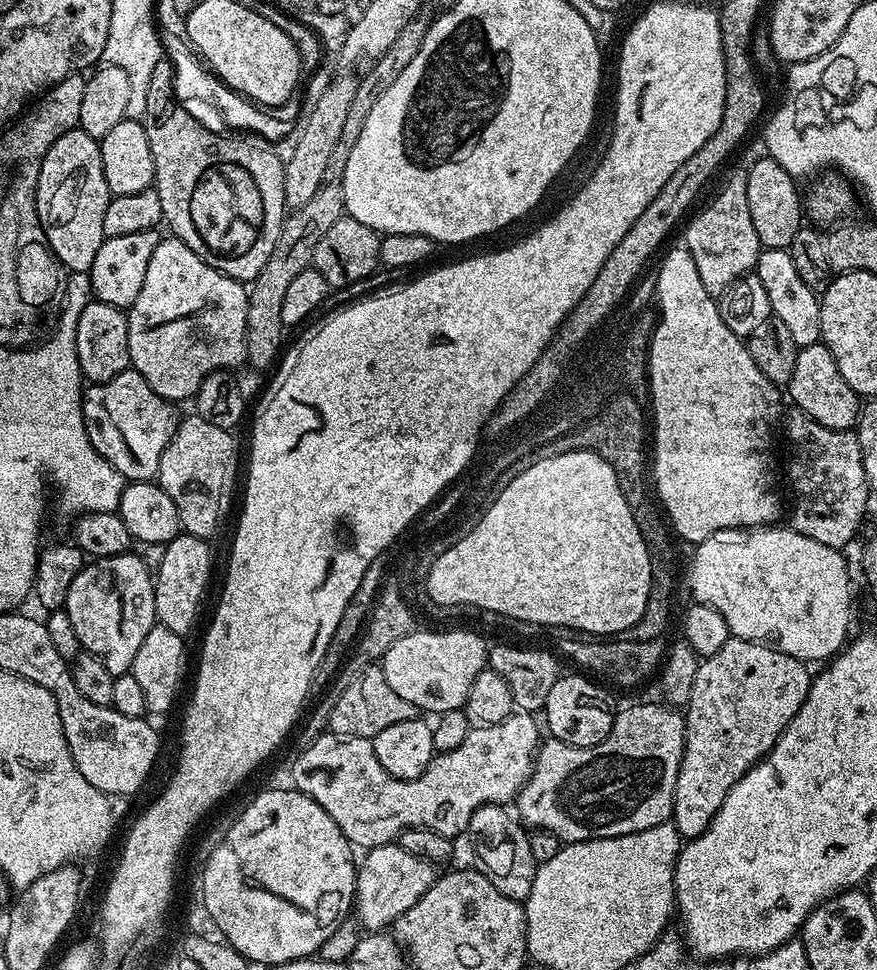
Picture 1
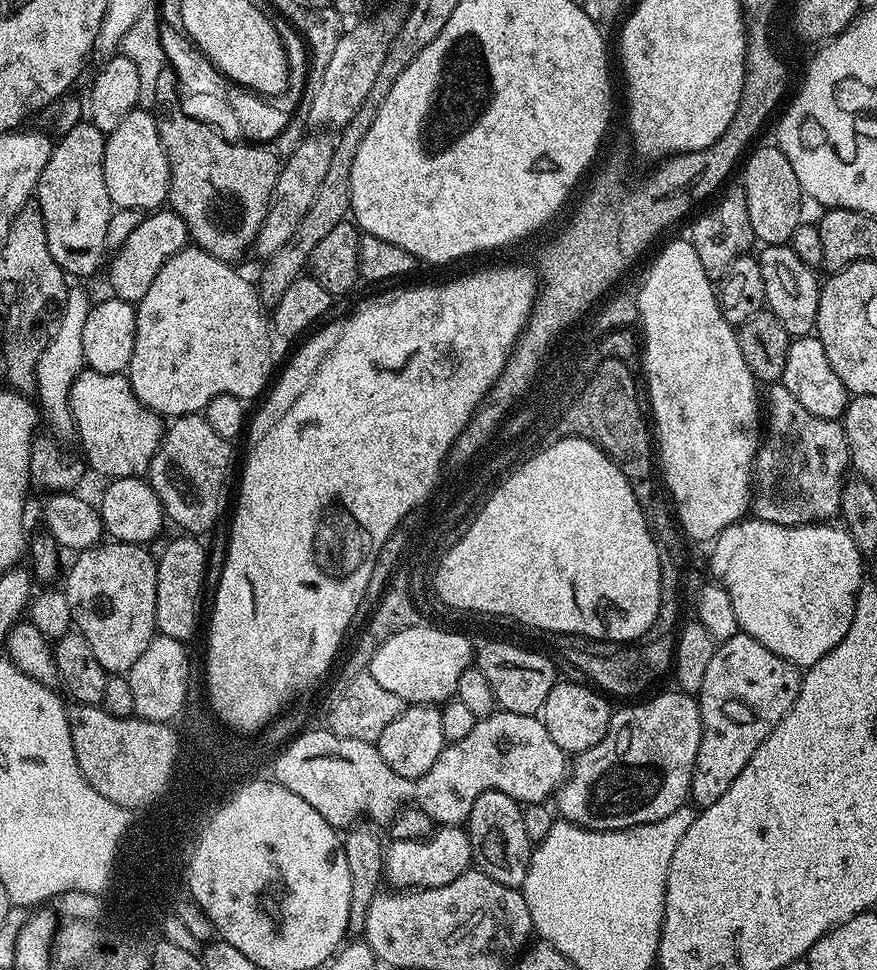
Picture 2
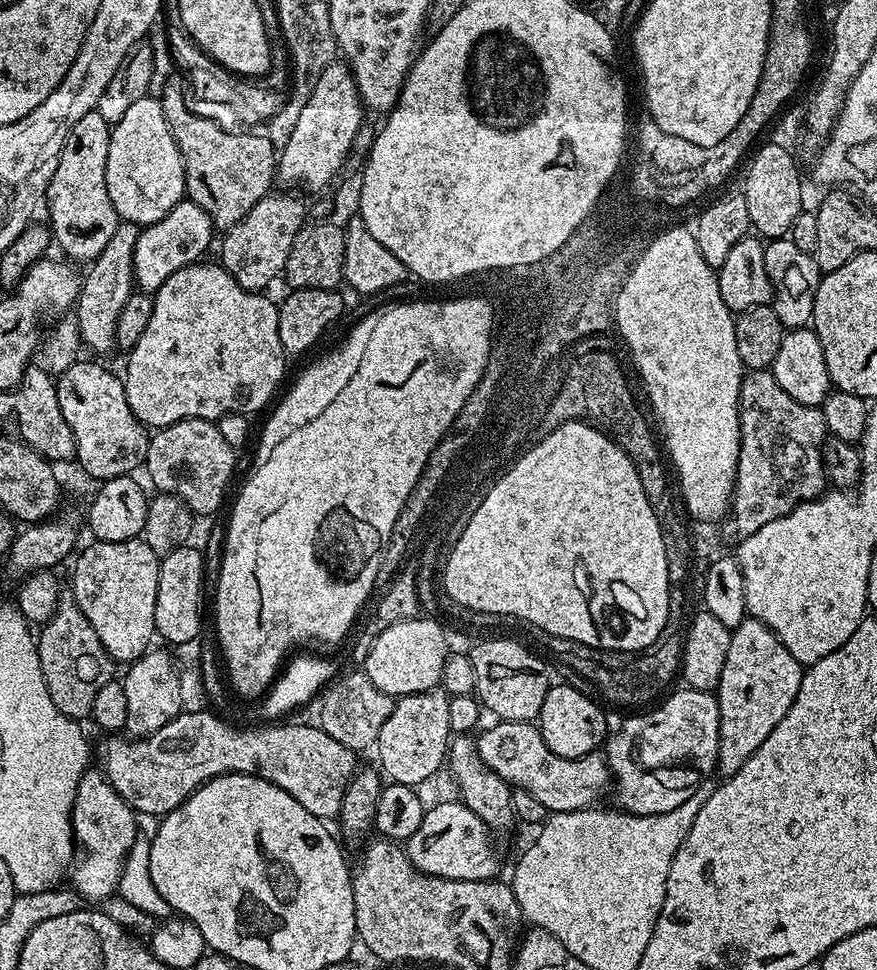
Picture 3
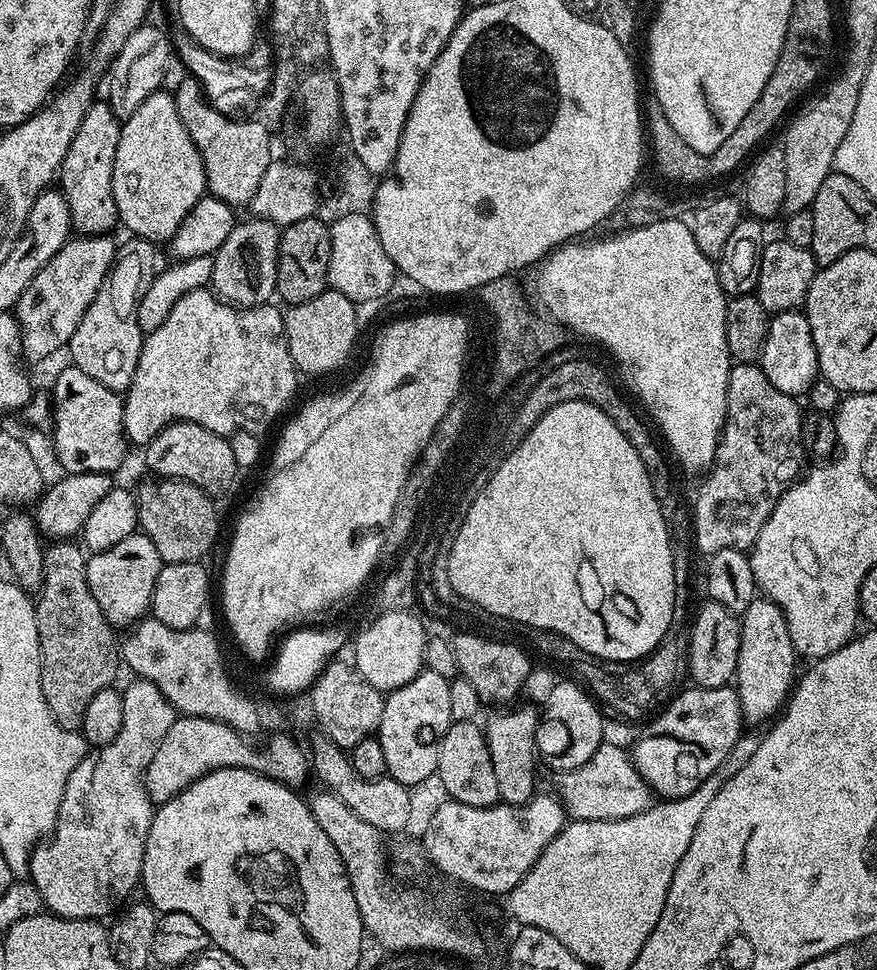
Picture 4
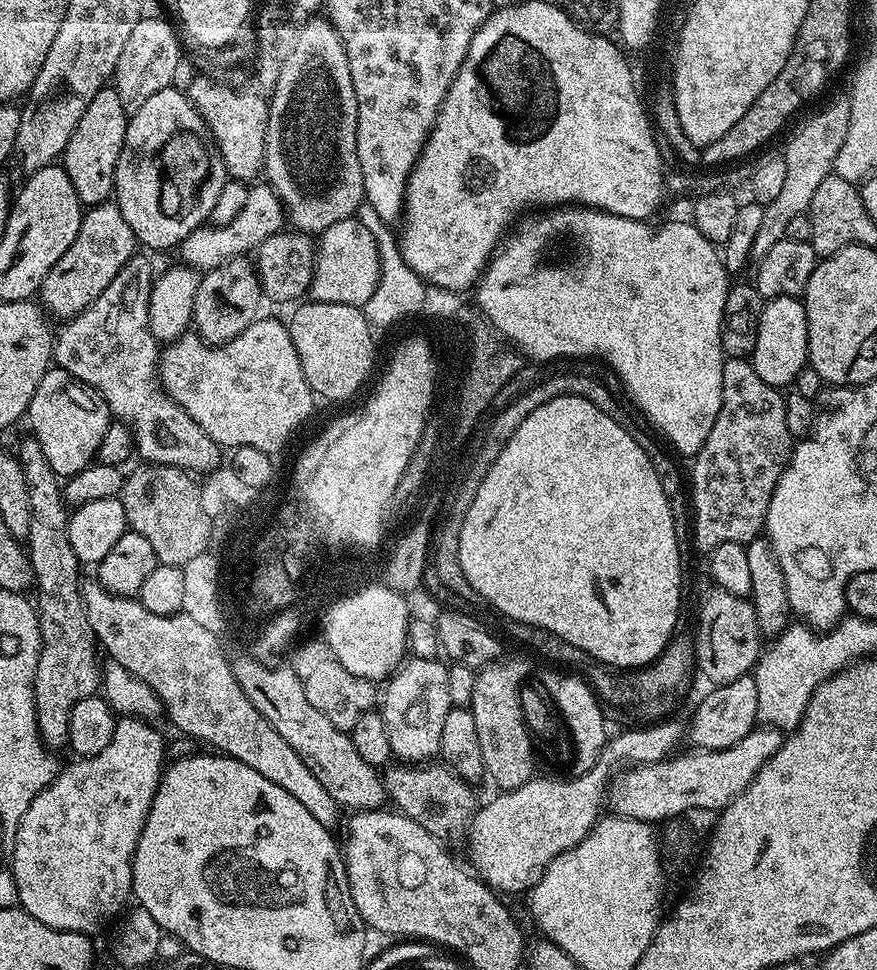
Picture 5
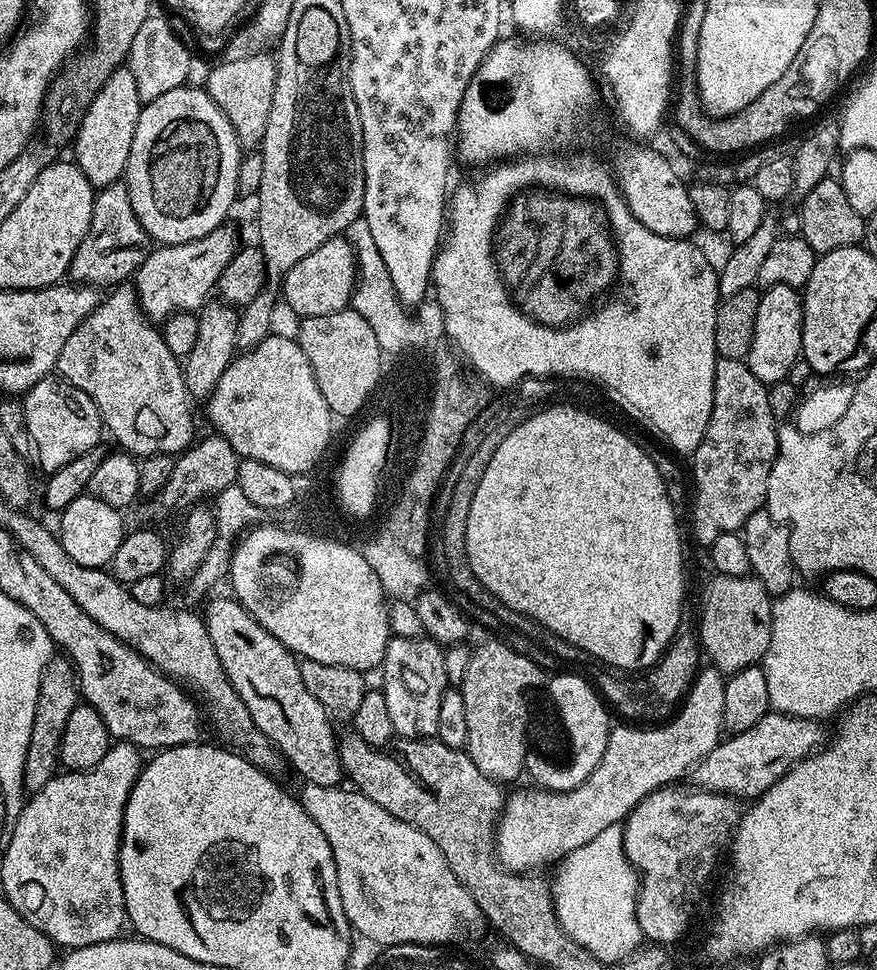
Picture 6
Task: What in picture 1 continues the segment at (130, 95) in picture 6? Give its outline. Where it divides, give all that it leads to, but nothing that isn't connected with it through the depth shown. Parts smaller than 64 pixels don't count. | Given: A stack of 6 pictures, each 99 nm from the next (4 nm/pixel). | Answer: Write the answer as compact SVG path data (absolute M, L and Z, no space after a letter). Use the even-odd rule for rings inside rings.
M79 126L62 134L50 146L46 158L42 158L36 209L48 247L69 273L87 272L91 268L98 246L106 239L102 222L109 199L99 140L90 138Z

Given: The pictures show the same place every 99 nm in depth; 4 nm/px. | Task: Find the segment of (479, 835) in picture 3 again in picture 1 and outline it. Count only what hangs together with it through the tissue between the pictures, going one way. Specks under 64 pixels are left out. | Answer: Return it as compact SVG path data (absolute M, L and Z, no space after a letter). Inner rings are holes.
M396 842L367 849L363 856L356 869L354 916L365 933L383 932L434 886L438 868Z

